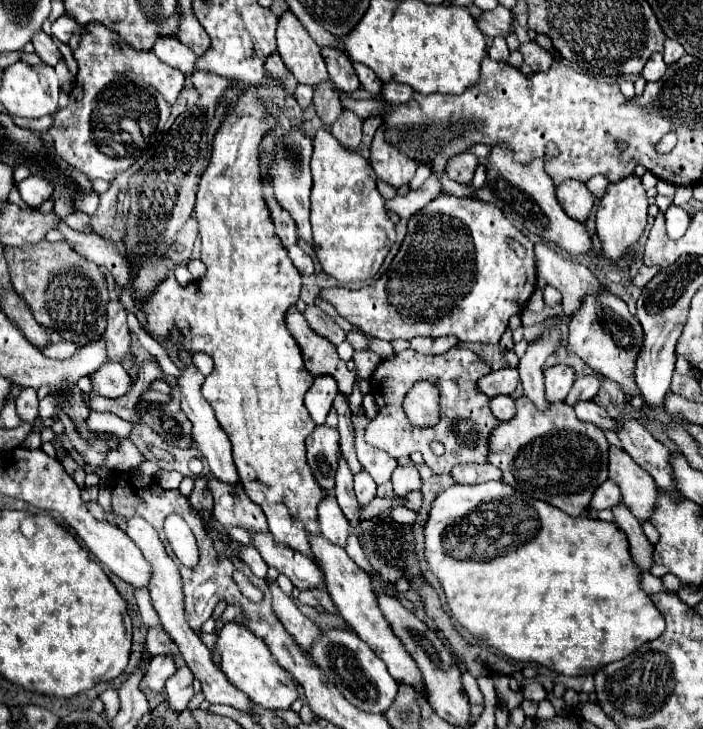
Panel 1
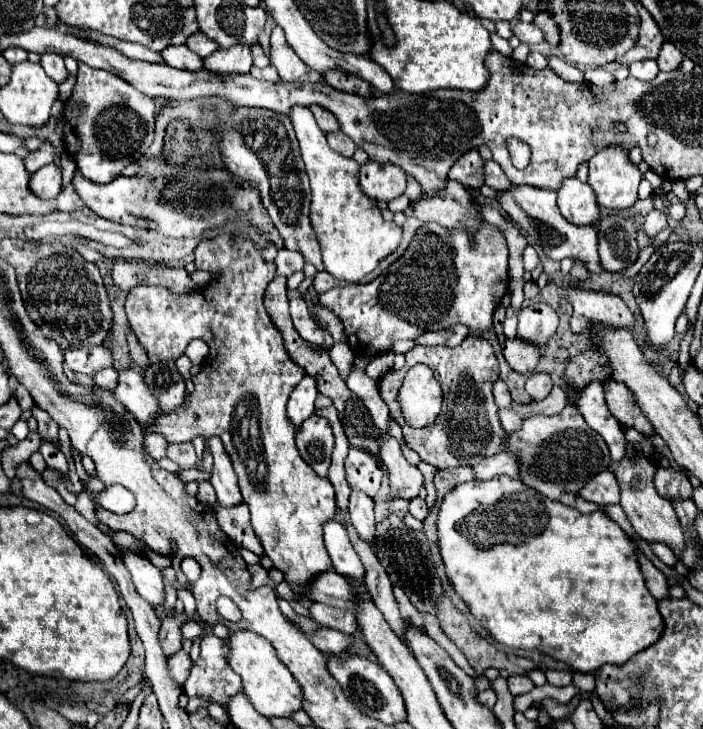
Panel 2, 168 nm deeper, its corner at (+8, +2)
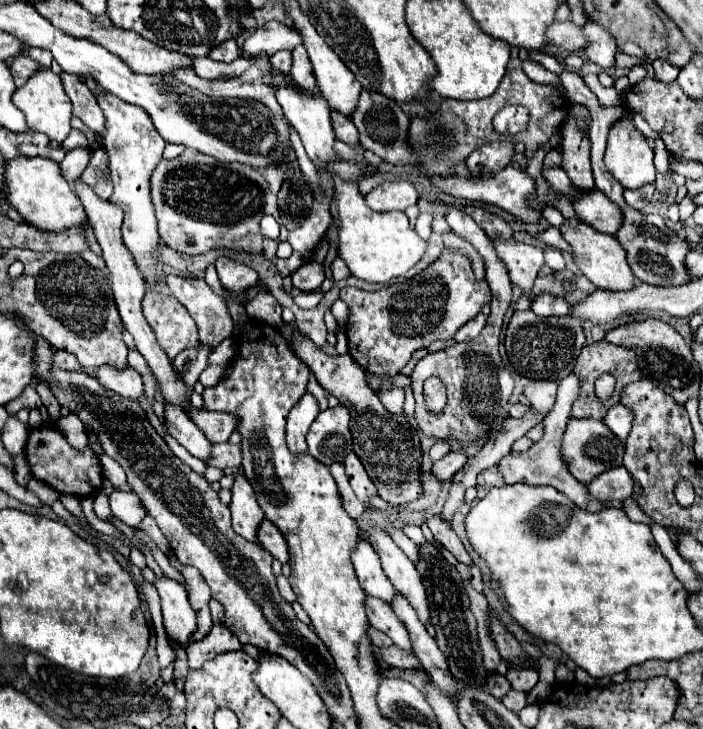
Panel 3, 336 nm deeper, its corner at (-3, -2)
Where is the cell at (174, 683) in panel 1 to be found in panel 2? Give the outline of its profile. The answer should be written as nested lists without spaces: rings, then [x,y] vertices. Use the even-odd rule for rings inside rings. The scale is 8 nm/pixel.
[[[177,651],[175,655],[169,657],[167,669],[169,669],[169,675],[175,681],[175,685],[181,687],[185,683],[185,679],[189,677],[189,669],[191,669],[189,655],[185,655],[185,651]]]

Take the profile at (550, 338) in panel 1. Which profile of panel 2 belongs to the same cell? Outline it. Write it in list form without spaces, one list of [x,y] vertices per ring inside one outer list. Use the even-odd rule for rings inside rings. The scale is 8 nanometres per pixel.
[[[533,303],[519,311],[519,329],[517,339],[537,347],[539,351],[547,347],[549,339],[555,335],[559,317],[555,309],[545,303]]]

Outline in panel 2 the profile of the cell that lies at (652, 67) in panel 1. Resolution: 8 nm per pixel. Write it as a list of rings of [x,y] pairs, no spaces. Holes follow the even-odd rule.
[[[645,59],[645,61],[631,63],[629,65],[629,71],[631,71],[631,77],[635,77],[639,81],[651,81],[651,79],[657,77],[659,67],[657,67],[657,61],[655,59]]]

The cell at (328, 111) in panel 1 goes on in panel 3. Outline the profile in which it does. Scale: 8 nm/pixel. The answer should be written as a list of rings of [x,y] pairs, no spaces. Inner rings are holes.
[[[332,111],[332,123],[334,123],[334,133],[336,139],[348,143],[348,145],[358,145],[358,129],[350,119],[344,119],[344,115],[336,115],[336,111]]]

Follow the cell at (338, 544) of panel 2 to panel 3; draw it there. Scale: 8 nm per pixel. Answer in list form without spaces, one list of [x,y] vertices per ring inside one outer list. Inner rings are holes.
[[[360,541],[356,545],[356,551],[352,553],[352,565],[356,569],[356,575],[358,575],[358,581],[360,581],[362,589],[368,595],[378,597],[378,599],[382,599],[384,603],[390,605],[394,595],[396,595],[396,589],[392,587],[392,583],[384,575],[382,565],[380,565],[380,557],[372,549],[370,543]]]

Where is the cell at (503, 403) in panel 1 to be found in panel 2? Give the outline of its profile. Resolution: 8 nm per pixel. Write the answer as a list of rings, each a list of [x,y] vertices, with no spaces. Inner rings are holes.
[[[499,409],[499,421],[507,433],[513,433],[517,431],[517,427],[521,427],[521,417],[515,415],[511,409]]]

